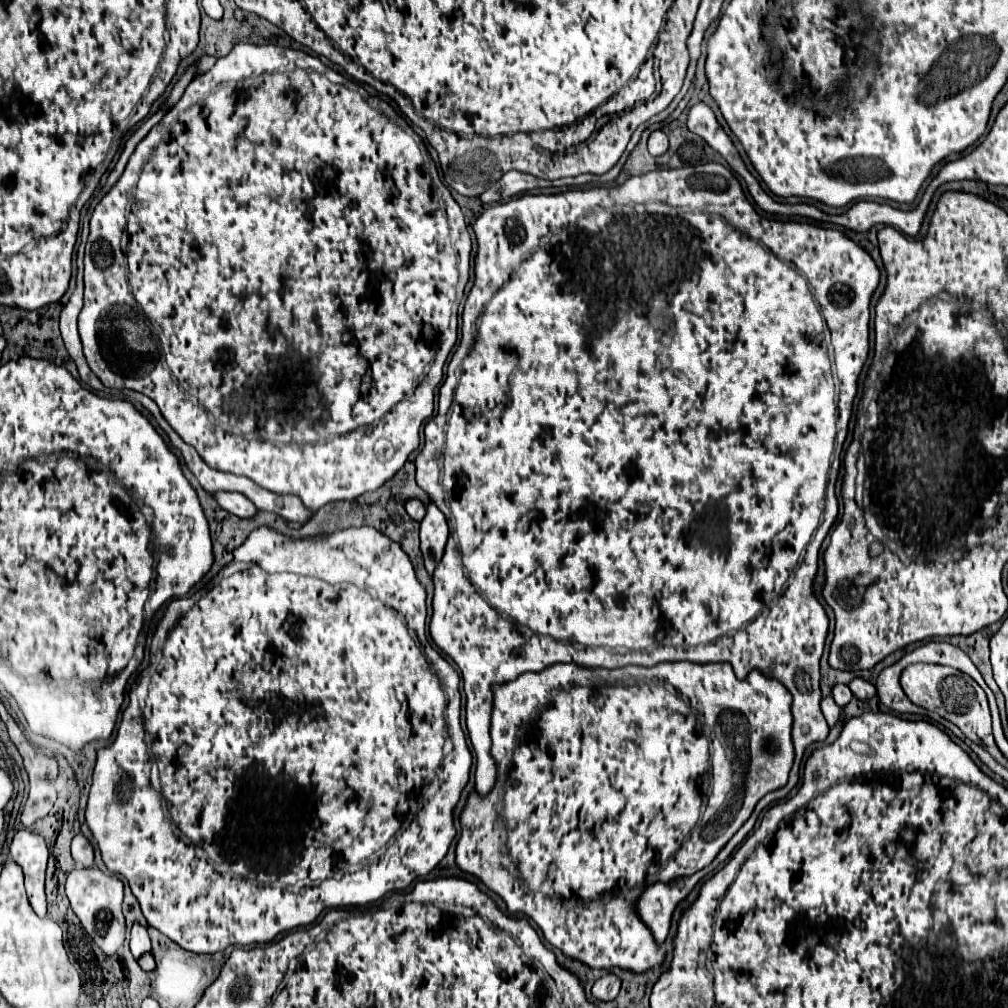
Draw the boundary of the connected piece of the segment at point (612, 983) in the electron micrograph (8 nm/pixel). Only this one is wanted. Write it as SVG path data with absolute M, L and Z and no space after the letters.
M606 974L592 986L592 996L598 1000L614 1000L620 992L622 980L616 974Z

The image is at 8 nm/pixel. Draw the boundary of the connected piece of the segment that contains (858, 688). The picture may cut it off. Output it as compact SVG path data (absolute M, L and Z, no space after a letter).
M854 678L848 686L850 686L852 694L854 694L856 698L860 698L860 700L868 700L868 698L872 698L872 696L876 694L874 684L870 684L870 682L864 680L864 678Z

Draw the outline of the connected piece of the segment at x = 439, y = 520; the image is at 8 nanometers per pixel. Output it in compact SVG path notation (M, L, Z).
M434 502L426 506L426 516L420 522L420 550L424 556L426 570L432 574L436 564L444 554L444 546L448 540L448 524L444 514L438 510Z

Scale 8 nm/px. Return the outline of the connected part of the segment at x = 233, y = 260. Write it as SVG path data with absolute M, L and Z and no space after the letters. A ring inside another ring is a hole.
M236 44L229 54L216 60L210 72L197 75L192 80L182 98L166 113L162 122L154 126L150 134L138 144L120 180L98 202L90 218L90 236L84 256L84 308L78 320L78 332L84 344L88 366L96 372L106 388L128 388L152 398L174 432L186 444L194 446L210 468L238 476L250 476L252 482L276 494L296 494L310 512L316 512L328 502L352 500L376 490L404 466L410 452L420 444L420 426L434 412L435 391L442 380L442 366L456 344L456 324L450 324L450 310L456 300L456 286L460 296L470 278L472 240L466 230L462 210L454 202L448 188L438 180L436 165L426 146L402 118L388 102L368 96L362 86L324 66L318 56L274 44ZM252 80L262 80L262 84L266 84L266 92L270 92L270 116L266 116L266 132L262 132L258 142L256 124L248 118L250 108L240 106L238 94L238 106L234 106L232 96L236 88L258 90L258 86L254 88ZM242 124L246 126L240 134ZM165 125L170 125L170 128L162 132ZM434 186L442 186L444 196L436 196L438 192Z

